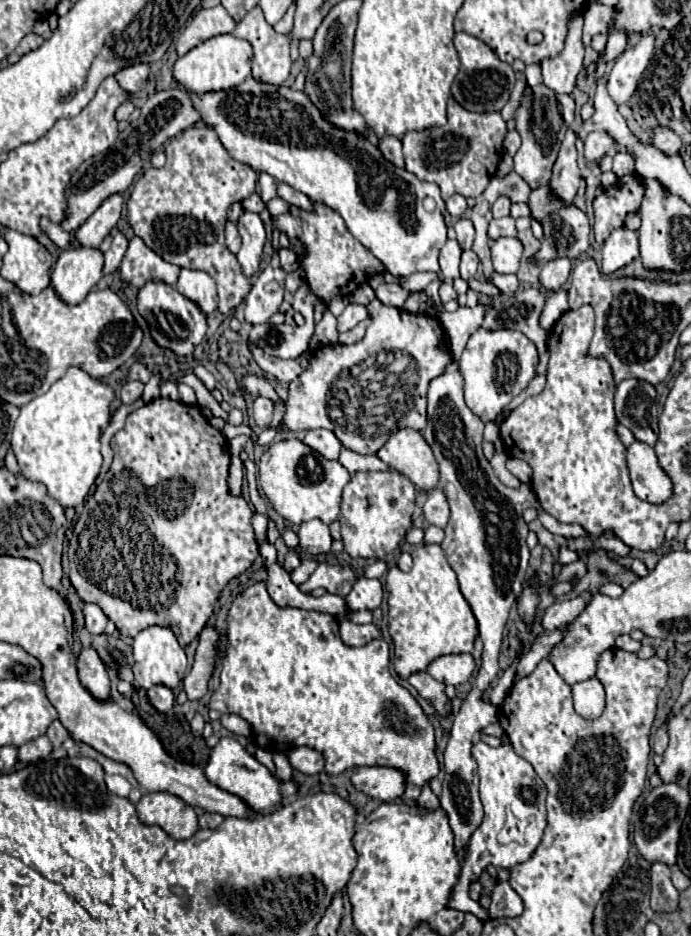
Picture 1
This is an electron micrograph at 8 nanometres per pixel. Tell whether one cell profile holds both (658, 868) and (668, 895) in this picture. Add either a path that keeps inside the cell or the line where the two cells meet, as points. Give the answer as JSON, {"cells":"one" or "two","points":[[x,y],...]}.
{"cells":"one","points":[[666,882]]}

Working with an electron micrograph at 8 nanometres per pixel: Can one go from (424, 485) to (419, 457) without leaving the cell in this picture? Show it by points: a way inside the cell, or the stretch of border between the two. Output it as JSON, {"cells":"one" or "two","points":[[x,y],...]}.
{"cells":"one","points":[[418,472]]}

